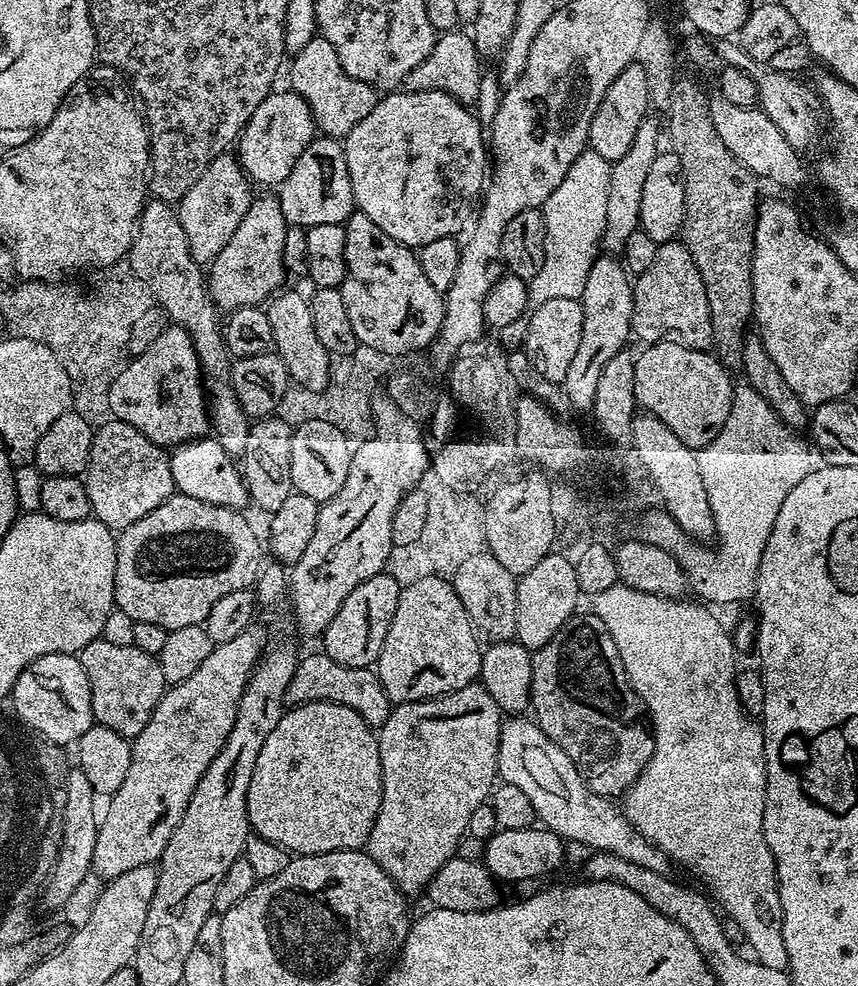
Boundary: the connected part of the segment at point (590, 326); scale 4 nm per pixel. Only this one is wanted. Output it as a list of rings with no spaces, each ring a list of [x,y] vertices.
[[[601,254],[597,256],[594,266],[590,266],[590,275],[586,278],[586,290],[582,290],[579,298],[582,306],[582,342],[578,342],[578,351],[570,362],[570,370],[566,370],[566,378],[562,385],[565,398],[580,412],[587,413],[591,409],[594,390],[598,390],[598,378],[602,378],[606,362],[610,362],[614,354],[625,351],[627,344],[624,343],[632,336],[632,286],[633,281],[629,273],[615,255]]]

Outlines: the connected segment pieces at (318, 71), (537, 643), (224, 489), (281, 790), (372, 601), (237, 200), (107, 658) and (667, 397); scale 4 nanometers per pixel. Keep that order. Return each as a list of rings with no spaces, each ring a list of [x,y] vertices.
[[[319,34],[310,38],[310,42],[291,57],[292,84],[291,91],[298,93],[310,106],[317,129],[325,136],[343,138],[374,110],[378,99],[377,89],[366,82],[358,82],[358,78],[350,78],[346,70],[342,70],[342,62],[338,62],[338,54],[334,54],[334,46],[326,42]]]
[[[559,551],[549,552],[534,570],[526,570],[524,576],[516,581],[518,590],[518,626],[516,627],[515,643],[521,644],[523,648],[535,650],[546,646],[558,630],[574,615],[576,608],[582,601],[582,593],[578,586],[578,574],[576,565],[571,559],[559,556]]]
[[[201,438],[188,440],[185,444],[177,444],[171,449],[168,461],[170,462],[170,474],[174,474],[176,492],[179,495],[198,498],[198,502],[210,502],[214,506],[226,506],[237,510],[244,510],[249,507],[248,487],[244,485],[241,469],[238,467],[237,461],[226,454],[226,450],[222,450],[222,446],[216,439]]]
[[[314,702],[289,707],[278,722],[278,726],[274,726],[274,730],[270,730],[262,750],[258,750],[258,762],[254,762],[254,774],[250,778],[250,790],[246,794],[246,810],[251,831],[257,836],[282,846],[290,854],[296,856],[317,856],[327,852],[363,849],[368,843],[368,835],[374,826],[382,802],[382,766],[376,738],[377,733],[368,727],[360,715],[354,710],[350,710],[350,706],[342,706],[334,702]]]
[[[380,572],[374,578],[366,578],[362,586],[354,586],[350,594],[346,594],[346,602],[334,614],[334,618],[323,630],[322,650],[334,662],[342,662],[342,666],[358,666],[372,668],[382,654],[382,646],[386,642],[386,630],[390,630],[390,622],[394,622],[394,610],[398,610],[400,586],[387,572]]]
[[[235,155],[215,156],[208,163],[198,182],[194,182],[194,186],[190,186],[178,202],[182,230],[186,230],[190,254],[197,262],[211,262],[222,246],[234,238],[234,230],[238,228],[238,222],[242,222],[253,199],[253,185],[244,175]]]
[[[103,638],[90,642],[78,655],[90,682],[93,721],[114,730],[114,734],[136,737],[150,722],[166,691],[159,659],[132,646],[114,646]]]
[[[660,340],[643,350],[644,353],[636,356],[634,370],[637,405],[666,422],[688,448],[705,448],[722,430],[722,422],[726,422],[726,414],[730,412],[734,380],[728,377],[729,369],[711,351],[690,350],[669,340]]]

